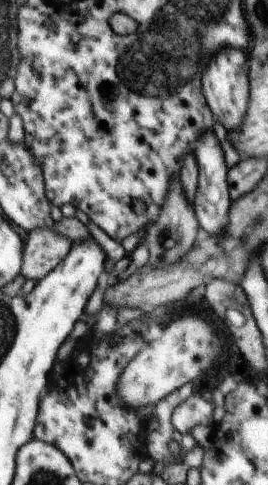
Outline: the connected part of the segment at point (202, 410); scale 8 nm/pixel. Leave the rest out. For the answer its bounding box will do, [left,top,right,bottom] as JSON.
[171,394,212,435]

